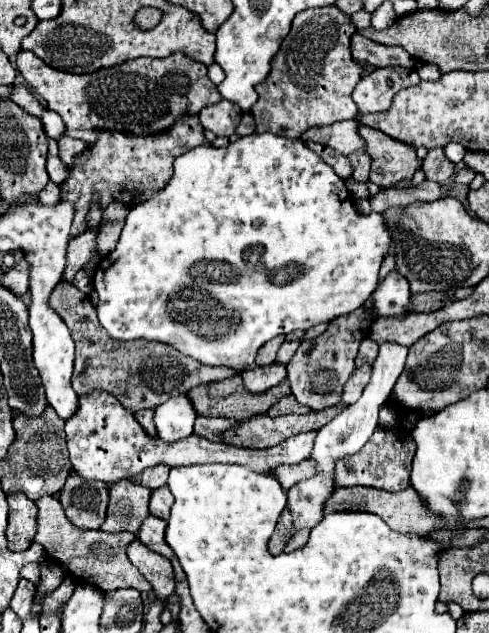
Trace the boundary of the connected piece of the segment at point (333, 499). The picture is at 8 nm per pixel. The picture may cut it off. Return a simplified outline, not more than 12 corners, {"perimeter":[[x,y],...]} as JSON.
{"perimeter":[[338,487],[334,511],[374,513],[394,531],[430,533],[440,527],[412,487],[390,493]]}

